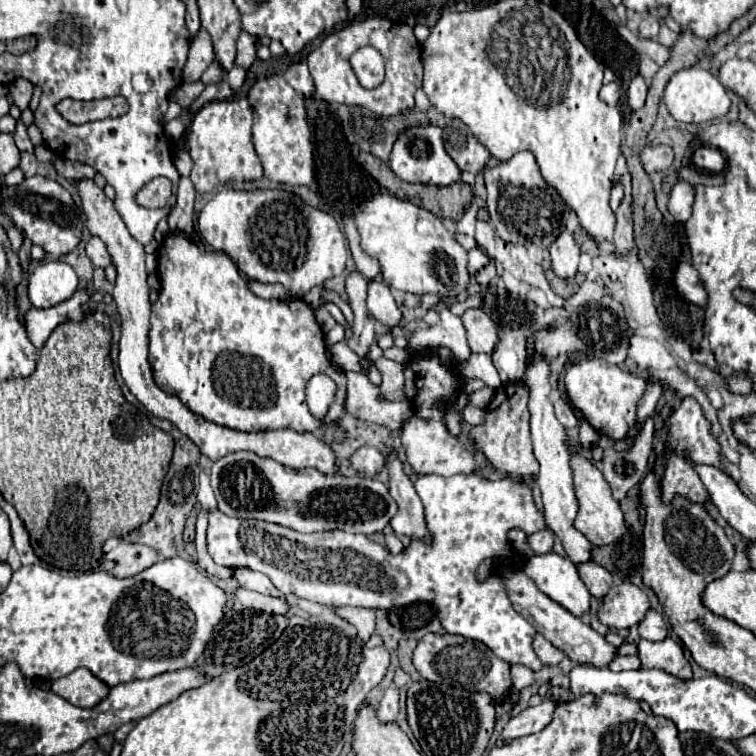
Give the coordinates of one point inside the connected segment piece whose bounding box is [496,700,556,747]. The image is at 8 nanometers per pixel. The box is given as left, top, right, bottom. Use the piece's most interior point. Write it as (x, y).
(532, 720)

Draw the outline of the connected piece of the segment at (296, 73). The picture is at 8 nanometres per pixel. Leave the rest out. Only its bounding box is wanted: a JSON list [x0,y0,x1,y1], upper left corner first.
[286,62,314,98]

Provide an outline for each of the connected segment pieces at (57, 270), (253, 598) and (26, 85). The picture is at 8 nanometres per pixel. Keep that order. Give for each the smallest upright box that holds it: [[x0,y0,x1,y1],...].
[[28,262,78,308],[236,588,290,614],[10,78,32,110]]

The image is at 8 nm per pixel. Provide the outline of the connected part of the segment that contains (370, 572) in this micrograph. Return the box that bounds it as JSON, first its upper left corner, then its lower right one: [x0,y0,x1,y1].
[206,474,546,672]

